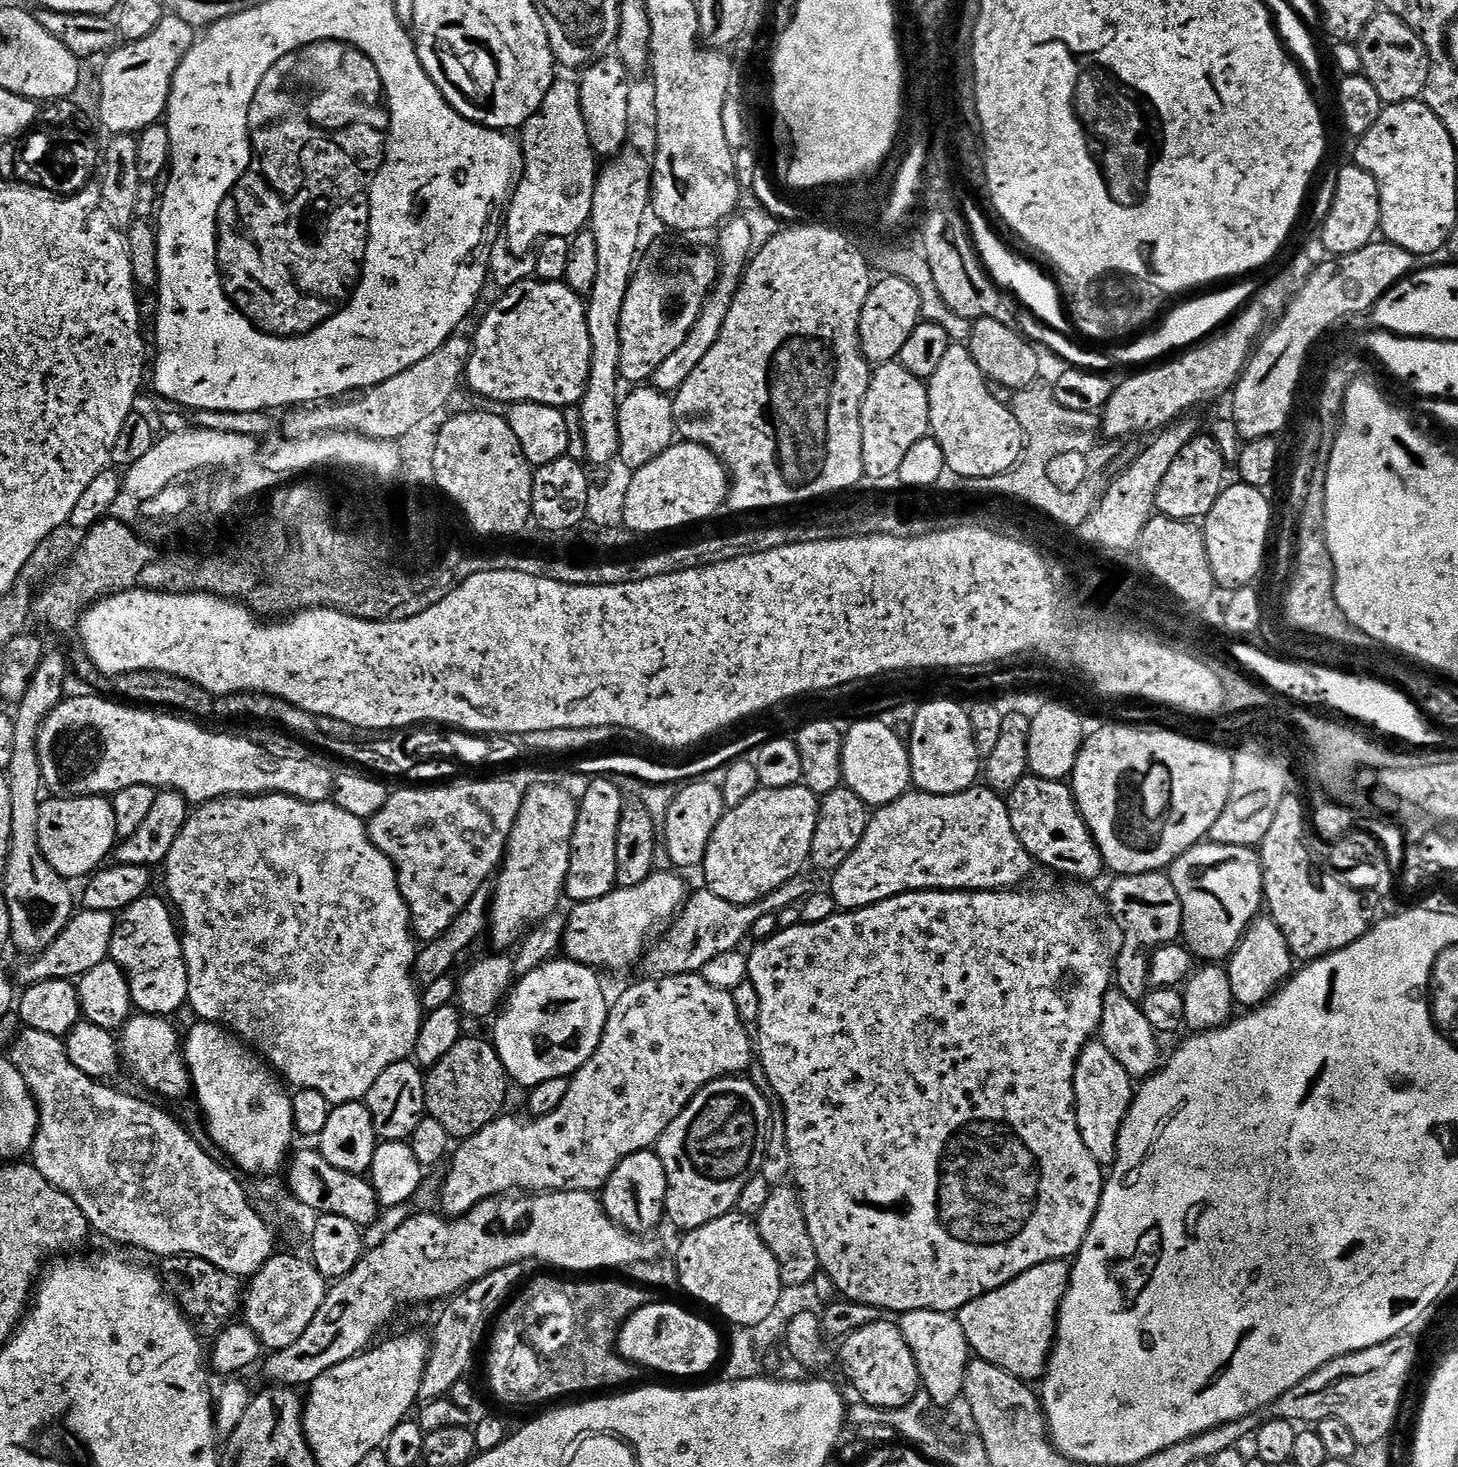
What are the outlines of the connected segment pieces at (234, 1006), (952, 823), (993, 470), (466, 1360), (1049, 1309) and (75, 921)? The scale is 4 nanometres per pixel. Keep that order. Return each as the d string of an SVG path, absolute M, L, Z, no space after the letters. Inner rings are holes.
M275 794L226 796L199 805L189 815L186 826L182 826L182 834L178 834L174 846L170 846L167 868L168 892L182 925L188 1004L200 1015L197 1017L201 1021L231 1030L251 1045L293 1089L316 1090L332 1106L363 1101L382 1070L409 1059L415 1053L420 1026L426 1015L426 1008L420 1005L421 989L414 975L418 940L412 931L408 904L398 886L396 868L368 837L365 821L354 814L346 814L346 810L334 802L311 804L293 796Z
M973 786L967 788L965 792L959 792L953 796L935 796L929 792L910 790L905 796L899 796L894 802L879 805L871 813L866 826L866 834L862 834L862 842L858 842L854 854L850 854L850 858L846 858L846 862L842 862L842 866L831 873L832 900L837 904L835 907L845 912L856 912L860 908L869 908L871 904L901 896L904 892L930 892L933 890L942 892L1003 892L1019 889L1023 885L1020 883L1031 874L1032 868L1034 869L1034 861L1031 854L1020 844L1018 834L1014 834L1014 826L1010 826L1010 814L1005 797L999 792L992 791L988 786L980 787Z
M949 343L942 363L927 385L930 436L942 446L949 473L960 476L961 481L977 480L1000 476L1020 463L1026 447L1024 428L1018 426L1011 407L991 392L989 381L963 343Z
M515 1263L492 1271L445 1305L447 1307L438 1320L434 1334L432 1333L426 1374L423 1375L420 1387L421 1401L427 1402L449 1395L453 1386L468 1374L476 1348L484 1336L484 1328L488 1322L491 1323L492 1317L489 1315L497 1310L500 1300L521 1280L524 1268L523 1263Z
M1063 1260L1046 1262L1026 1270L1018 1278L1006 1282L993 1292L979 1296L961 1308L958 1319L968 1339L968 1347L979 1359L990 1362L1025 1382L1039 1381L1046 1371L1048 1358L1052 1354L1052 1345L1056 1343L1056 1317L1060 1315L1060 1301L1070 1283L1070 1268Z
M90 911L75 913L57 940L37 955L30 964L19 968L17 983L21 987L31 987L46 980L76 980L84 976L102 961L109 959L112 948L113 930L116 928L115 915L111 912Z

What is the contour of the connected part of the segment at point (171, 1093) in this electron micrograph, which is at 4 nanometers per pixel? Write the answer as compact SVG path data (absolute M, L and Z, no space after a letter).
M133 1015L132 1019L124 1025L118 1036L118 1047L122 1053L125 1065L132 1067L132 1072L152 1092L165 1096L168 1100L180 1100L184 1095L192 1092L192 1075L188 1073L188 1064L184 1060L181 1033L176 1033L171 1019L162 1016Z

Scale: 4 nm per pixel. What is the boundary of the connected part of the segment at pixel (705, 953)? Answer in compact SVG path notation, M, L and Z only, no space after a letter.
M808 874L794 877L756 904L735 904L726 902L726 898L718 898L707 890L693 891L685 900L684 907L676 919L667 925L663 935L645 951L642 968L645 968L648 971L645 973L652 978L703 973L706 962L718 958L718 954L737 951L741 947L740 943L751 937L752 927L754 922L758 922L758 918L783 913L783 908L806 899L811 892L812 880Z

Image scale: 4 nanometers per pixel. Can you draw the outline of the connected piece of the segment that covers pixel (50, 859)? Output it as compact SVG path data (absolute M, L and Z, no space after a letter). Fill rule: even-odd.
M62 796L45 799L38 814L38 842L46 862L67 881L75 882L79 876L91 877L107 861L104 859L113 855L118 843L111 799L102 796Z

